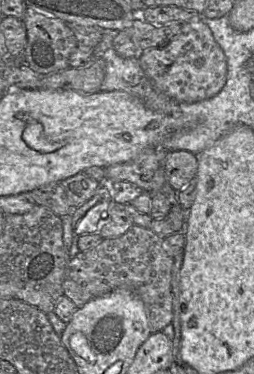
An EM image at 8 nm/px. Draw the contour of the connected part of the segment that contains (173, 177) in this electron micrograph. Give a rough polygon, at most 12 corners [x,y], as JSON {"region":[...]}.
{"region":[[166,155],[165,174],[179,192],[194,183],[198,155]]}

